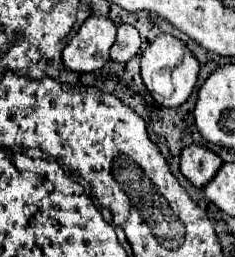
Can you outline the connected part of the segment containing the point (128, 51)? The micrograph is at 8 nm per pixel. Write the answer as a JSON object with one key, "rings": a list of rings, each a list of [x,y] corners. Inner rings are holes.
{"rings":[[[118,24],[118,34],[114,46],[110,48],[110,58],[114,62],[128,62],[140,50],[140,36],[132,24]]]}

